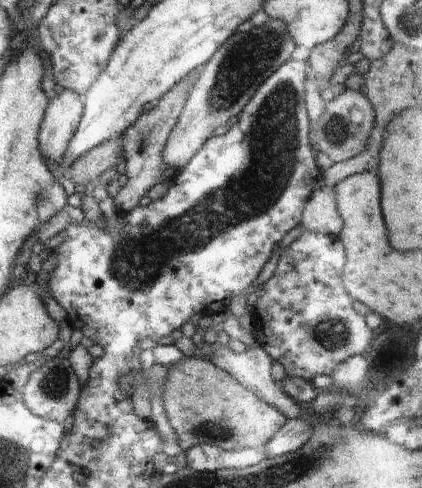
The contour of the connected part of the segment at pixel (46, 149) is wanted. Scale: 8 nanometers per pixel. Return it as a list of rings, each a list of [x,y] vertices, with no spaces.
[[[59,88],[58,94],[48,99],[39,132],[39,147],[44,160],[57,164],[63,160],[83,113],[80,98],[82,96],[70,88]]]

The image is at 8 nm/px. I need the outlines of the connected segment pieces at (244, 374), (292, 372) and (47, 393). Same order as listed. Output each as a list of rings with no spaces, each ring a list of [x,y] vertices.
[[[214,342],[215,349],[212,354],[212,361],[217,367],[225,370],[230,376],[233,376],[244,388],[253,392],[258,399],[263,400],[270,406],[276,406],[279,412],[284,416],[302,416],[302,408],[282,392],[282,388],[272,380],[270,376],[270,366],[272,366],[272,358],[258,346],[258,348],[250,348],[248,352],[235,353],[228,346],[223,346],[218,342]]]
[[[304,232],[296,242],[286,250],[278,250],[280,257],[273,276],[262,286],[264,291],[258,299],[252,316],[252,328],[256,342],[278,360],[288,376],[302,376],[304,380],[312,380],[314,374],[332,374],[332,370],[349,356],[361,355],[366,352],[372,332],[366,326],[364,318],[356,314],[352,308],[352,300],[342,288],[345,250],[338,238]]]
[[[45,358],[38,363],[38,368],[34,370],[23,387],[21,393],[24,404],[29,408],[32,414],[41,419],[48,419],[64,424],[64,420],[73,414],[73,410],[79,401],[81,391],[81,382],[76,377],[76,373],[71,369],[68,358]]]

